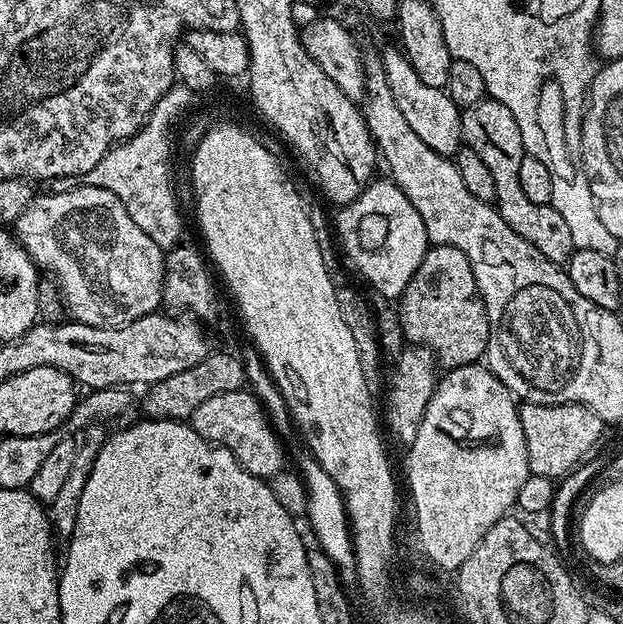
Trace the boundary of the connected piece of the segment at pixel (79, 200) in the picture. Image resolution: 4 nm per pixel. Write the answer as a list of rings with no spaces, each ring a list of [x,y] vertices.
[[[87,182],[65,192],[49,191],[47,195],[37,195],[30,202],[30,206],[26,206],[24,213],[16,219],[14,235],[24,247],[28,257],[36,264],[37,269],[51,277],[56,287],[59,288],[67,315],[77,324],[98,326],[99,328],[121,328],[138,318],[149,316],[150,313],[157,311],[164,298],[164,257],[166,252],[165,249],[158,246],[158,242],[154,242],[154,238],[150,238],[150,234],[146,234],[146,230],[142,230],[135,225],[134,218],[130,218],[130,214],[126,214],[126,206],[122,206],[120,199],[114,194],[110,194],[108,187],[99,188]]]

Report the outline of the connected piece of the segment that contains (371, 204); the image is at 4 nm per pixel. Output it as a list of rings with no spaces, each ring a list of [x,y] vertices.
[[[391,178],[373,179],[367,188],[354,198],[354,202],[343,205],[336,216],[336,232],[340,235],[340,244],[348,255],[348,260],[364,275],[364,280],[376,292],[381,292],[386,299],[395,301],[406,290],[414,270],[422,266],[422,258],[428,253],[429,242],[426,226],[422,226],[422,217],[418,210],[410,206],[410,198],[402,194],[402,190]]]

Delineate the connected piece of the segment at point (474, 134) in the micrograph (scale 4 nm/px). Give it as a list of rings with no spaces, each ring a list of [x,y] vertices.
[[[485,98],[478,101],[476,105],[470,105],[461,111],[460,135],[463,143],[470,150],[474,150],[474,154],[478,154],[478,158],[482,158],[482,163],[490,169],[490,178],[494,178],[494,194],[496,195],[494,207],[506,222],[506,226],[510,226],[510,230],[514,230],[518,238],[526,238],[526,242],[530,242],[530,246],[534,246],[534,250],[538,250],[538,254],[542,254],[550,262],[561,266],[567,265],[574,251],[574,241],[570,239],[570,230],[566,227],[565,220],[560,217],[558,210],[552,208],[551,204],[530,202],[530,198],[526,198],[522,185],[518,182],[522,158],[526,153],[522,142],[522,130],[518,130],[518,122],[514,122],[514,114],[510,114],[510,110],[506,110],[502,102]]]

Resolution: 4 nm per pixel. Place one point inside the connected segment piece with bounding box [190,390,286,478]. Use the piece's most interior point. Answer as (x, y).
(236, 421)

